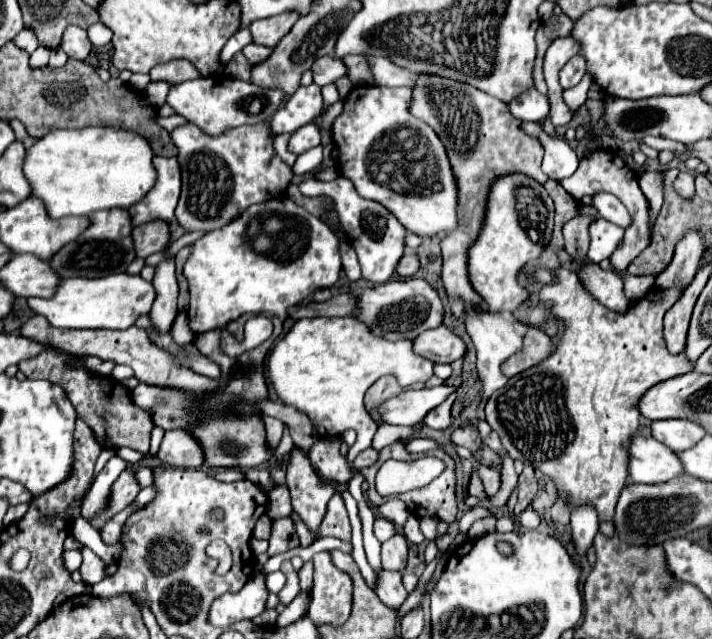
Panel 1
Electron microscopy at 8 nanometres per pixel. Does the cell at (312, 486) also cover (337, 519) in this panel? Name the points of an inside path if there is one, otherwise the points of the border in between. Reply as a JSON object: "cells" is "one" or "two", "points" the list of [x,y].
{"cells":"two","points":[[316,533],[325,515],[326,505],[338,489]]}

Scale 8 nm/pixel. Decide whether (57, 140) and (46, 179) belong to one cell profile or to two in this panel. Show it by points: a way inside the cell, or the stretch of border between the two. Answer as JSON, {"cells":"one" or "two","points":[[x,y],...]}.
{"cells":"one","points":[[55,160]]}

